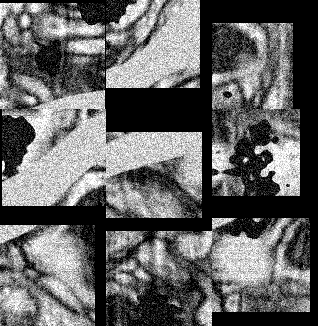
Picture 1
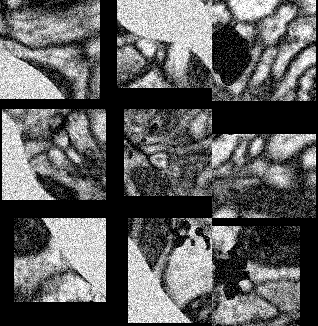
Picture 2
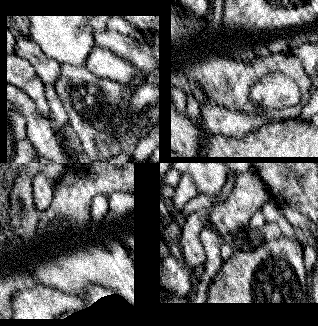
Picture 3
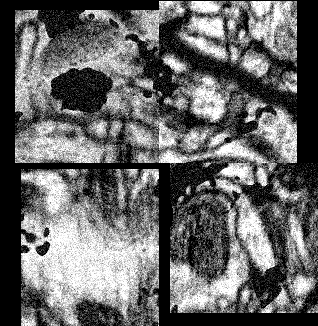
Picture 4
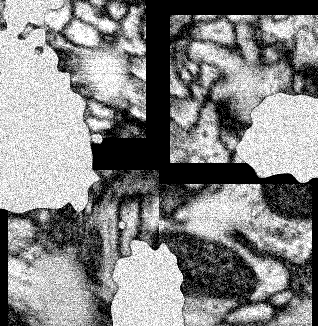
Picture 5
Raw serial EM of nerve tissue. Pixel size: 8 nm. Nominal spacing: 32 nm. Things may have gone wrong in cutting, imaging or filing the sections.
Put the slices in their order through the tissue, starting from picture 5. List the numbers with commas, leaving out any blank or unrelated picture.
5, 4, 3, 1, 2

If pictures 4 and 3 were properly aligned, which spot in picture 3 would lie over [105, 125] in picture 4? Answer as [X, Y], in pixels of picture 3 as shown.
[180, 96]

